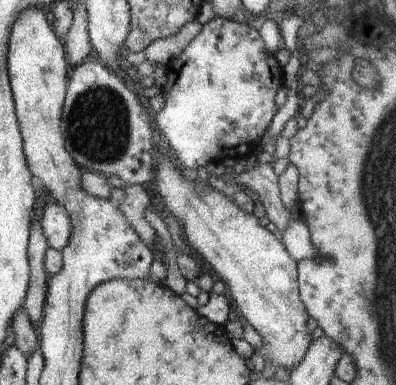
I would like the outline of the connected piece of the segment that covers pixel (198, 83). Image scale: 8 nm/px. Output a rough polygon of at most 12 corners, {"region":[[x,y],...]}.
{"region":[[215,16],[166,64],[153,125],[187,168],[250,160],[283,70]]}

